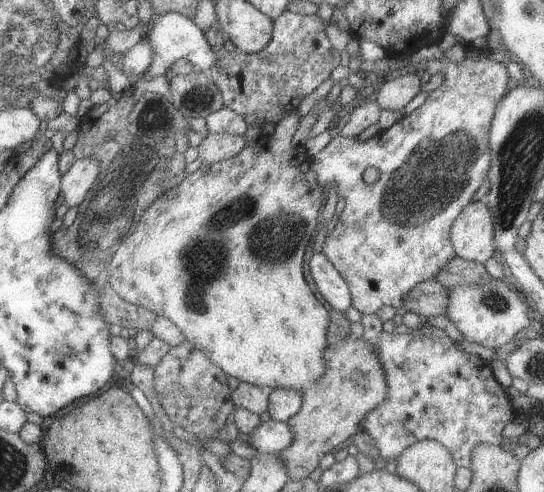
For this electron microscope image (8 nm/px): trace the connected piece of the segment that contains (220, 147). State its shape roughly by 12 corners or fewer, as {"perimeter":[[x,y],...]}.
{"perimeter":[[209,133],[198,147],[212,164],[236,156],[246,146],[240,135]]}

